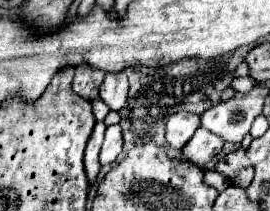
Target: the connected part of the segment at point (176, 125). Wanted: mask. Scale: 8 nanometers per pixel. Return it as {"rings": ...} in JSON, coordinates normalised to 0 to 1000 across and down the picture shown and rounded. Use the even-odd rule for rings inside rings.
{"rings":[[[670,521],[641,550],[626,550],[626,569],[619,569],[619,682],[633,701],[670,711],[715,654],[737,588],[744,588],[737,540],[693,540]]]}

